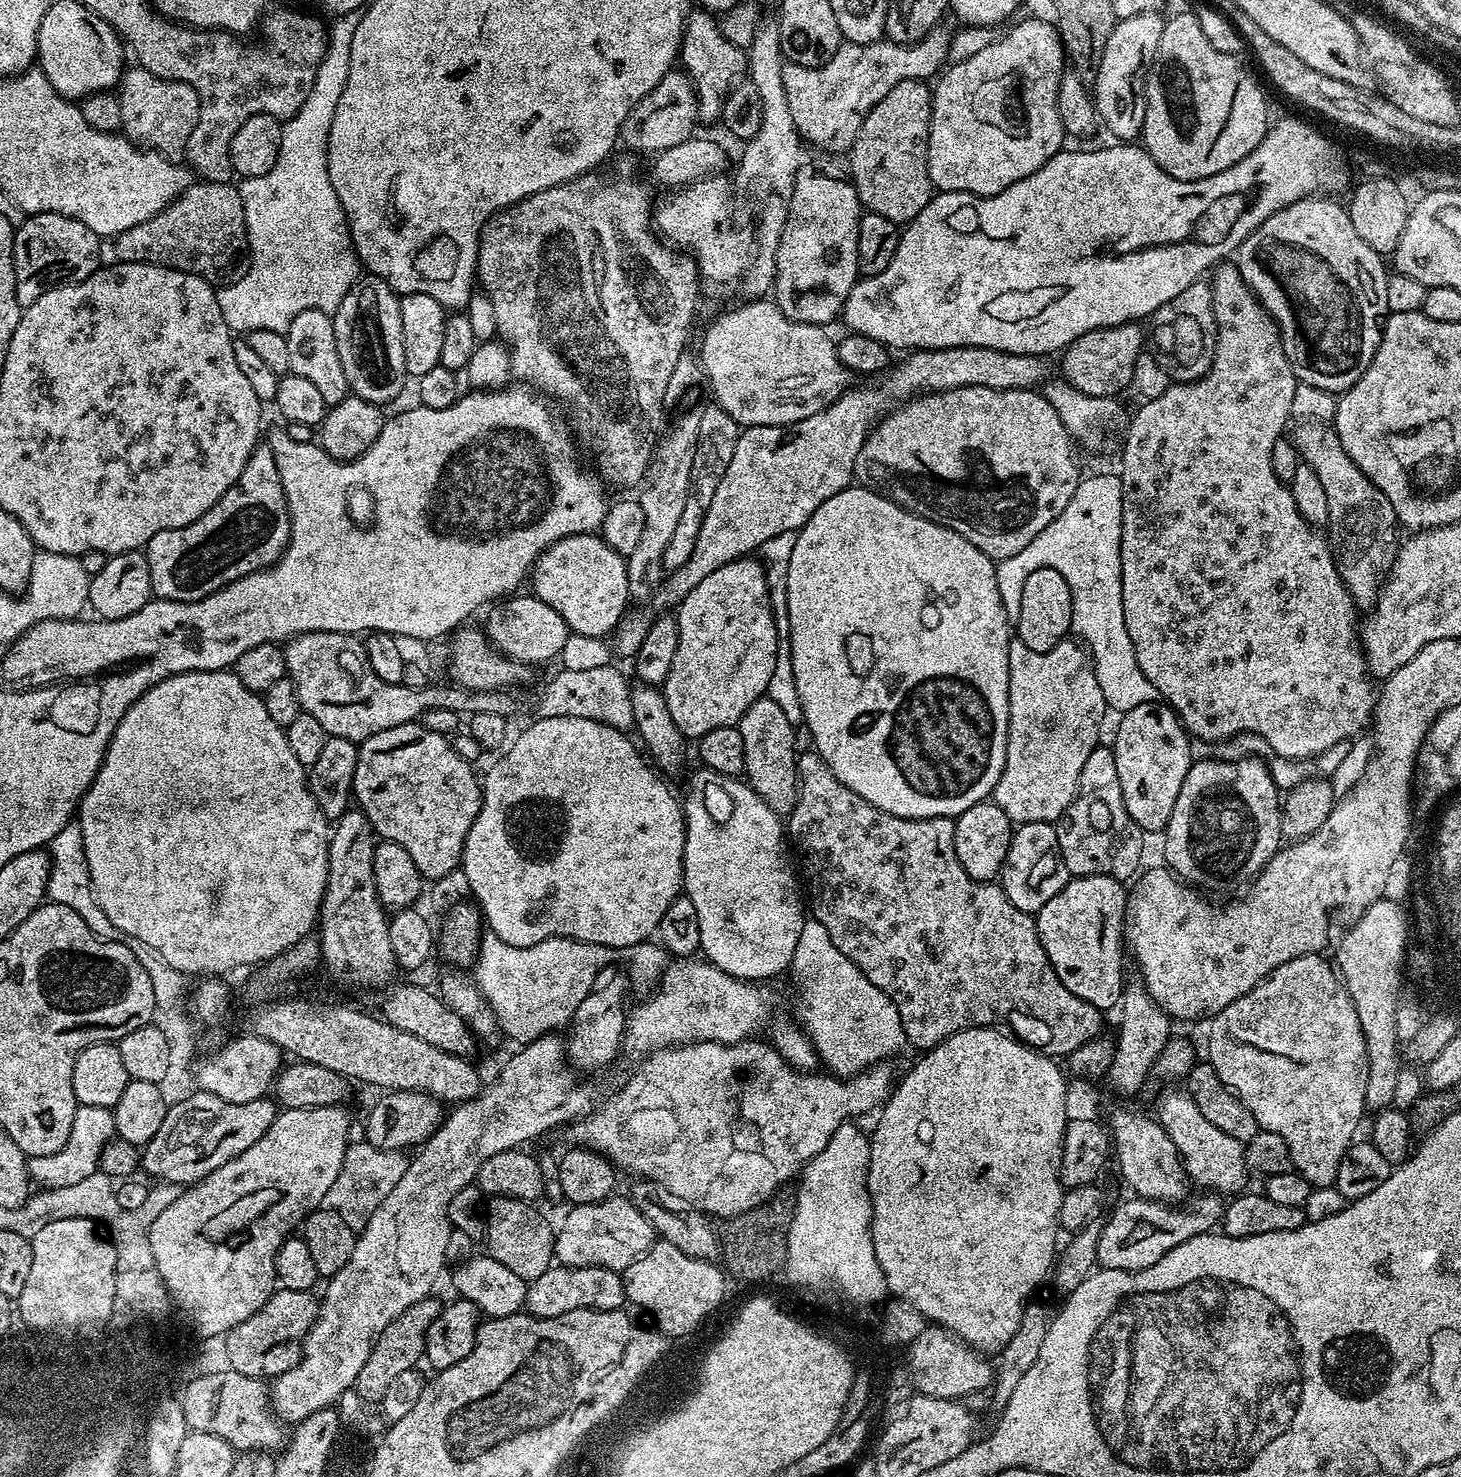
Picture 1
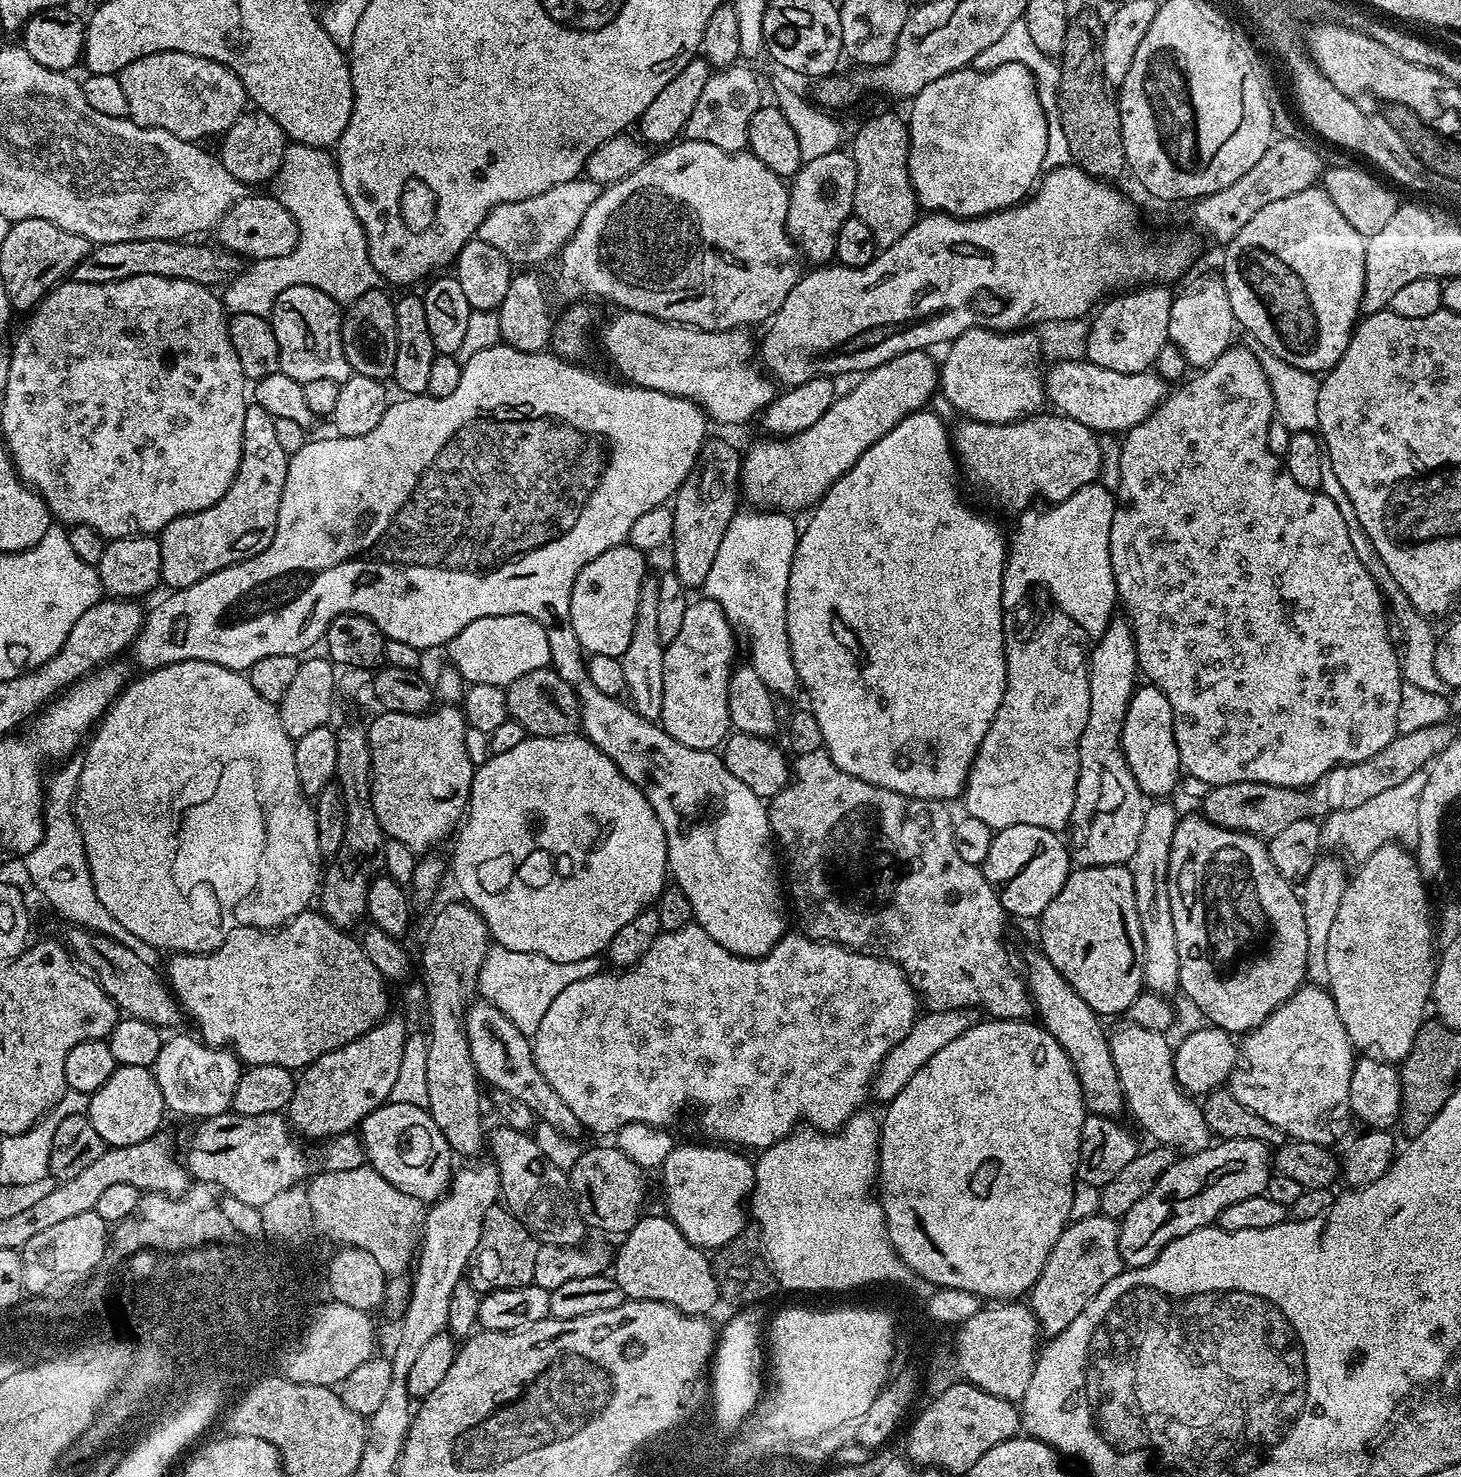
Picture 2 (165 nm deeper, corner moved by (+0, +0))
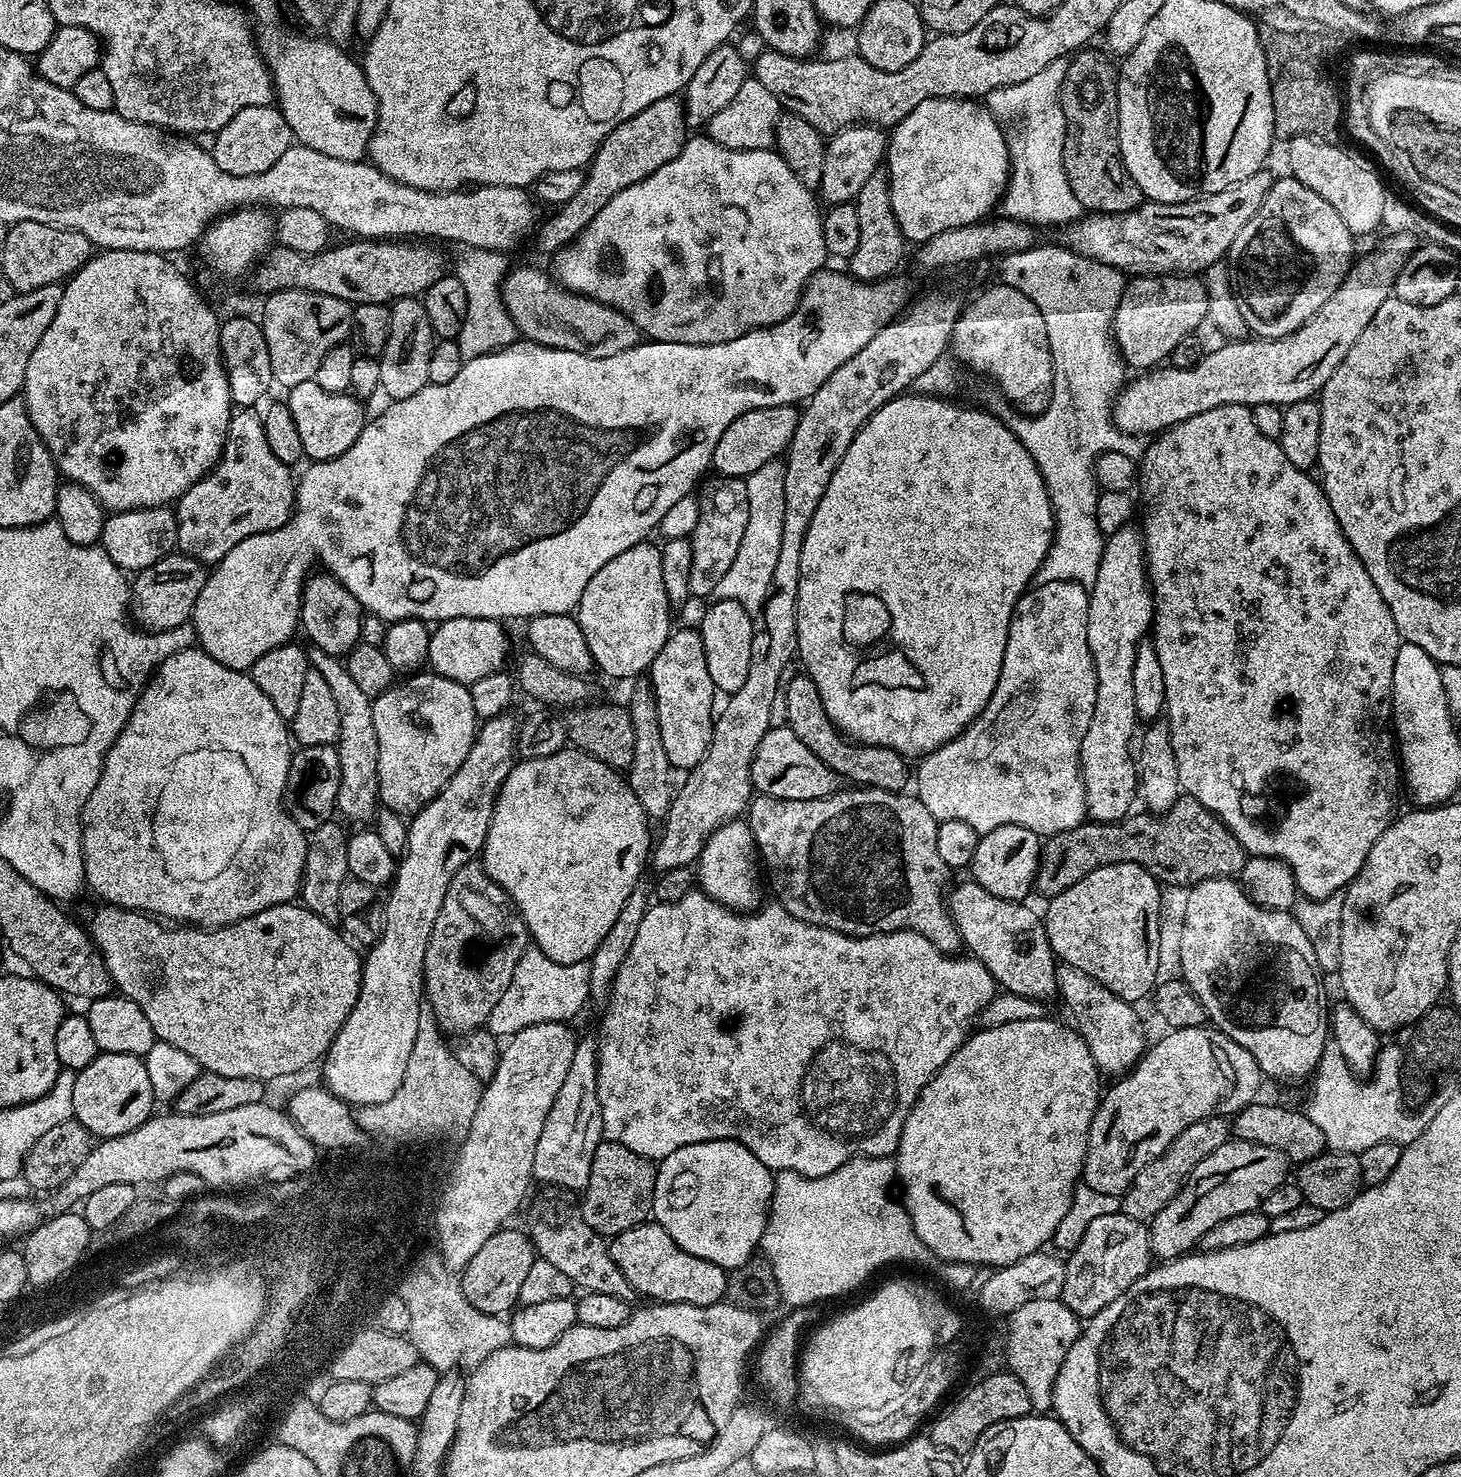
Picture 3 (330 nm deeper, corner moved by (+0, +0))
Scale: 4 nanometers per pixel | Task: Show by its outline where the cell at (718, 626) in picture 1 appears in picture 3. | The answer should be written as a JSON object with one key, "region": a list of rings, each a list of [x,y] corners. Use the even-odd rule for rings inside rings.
{"region":[[[677,627],[673,631],[666,646],[658,650],[658,658],[654,658],[650,683],[657,704],[657,722],[662,734],[663,749],[666,750],[672,768],[696,768],[710,746],[718,693],[710,678],[710,670],[706,670],[706,650],[695,627]]]}

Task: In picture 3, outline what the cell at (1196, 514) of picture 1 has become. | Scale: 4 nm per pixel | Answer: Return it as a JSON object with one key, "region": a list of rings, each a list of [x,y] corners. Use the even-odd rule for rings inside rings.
{"region":[[[1227,404],[1218,406],[1214,410],[1206,410],[1194,418],[1186,418],[1186,422],[1176,424],[1157,435],[1151,441],[1152,445],[1144,452],[1144,464],[1138,468],[1138,488],[1144,491],[1144,500],[1149,504],[1148,513],[1144,516],[1144,558],[1148,565],[1148,583],[1152,586],[1152,602],[1154,605],[1154,623],[1150,629],[1151,643],[1156,646],[1158,663],[1162,666],[1162,682],[1166,686],[1166,698],[1164,706],[1166,719],[1170,730],[1170,742],[1174,742],[1174,758],[1178,758],[1178,778],[1181,789],[1187,795],[1193,796],[1202,806],[1210,810],[1224,823],[1227,828],[1238,838],[1238,842],[1244,847],[1248,856],[1269,856],[1278,858],[1292,867],[1292,873],[1296,879],[1296,886],[1301,897],[1312,900],[1326,899],[1330,895],[1343,893],[1344,889],[1352,883],[1352,880],[1360,873],[1374,842],[1382,838],[1382,834],[1392,825],[1397,815],[1396,795],[1402,792],[1402,765],[1398,759],[1397,749],[1394,747],[1394,729],[1392,726],[1392,687],[1394,686],[1394,658],[1398,658],[1398,650],[1401,646],[1400,631],[1394,622],[1394,614],[1386,606],[1382,594],[1378,594],[1378,586],[1366,574],[1366,566],[1354,554],[1346,534],[1342,534],[1342,526],[1338,526],[1338,518],[1334,518],[1334,510],[1330,510],[1330,502],[1326,498],[1323,487],[1315,479],[1311,480],[1307,471],[1301,470],[1282,454],[1279,443],[1254,426],[1251,407],[1247,404]]]}

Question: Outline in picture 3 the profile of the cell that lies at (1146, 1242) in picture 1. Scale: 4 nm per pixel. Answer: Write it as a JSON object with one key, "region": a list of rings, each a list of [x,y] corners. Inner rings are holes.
{"region":[[[1229,1139],[1198,1162],[1177,1196],[1171,1198],[1148,1224],[1153,1257],[1167,1262],[1189,1255],[1199,1245],[1202,1234],[1218,1226],[1218,1222],[1234,1218],[1234,1214],[1257,1211],[1266,1194],[1289,1179],[1288,1168],[1290,1161],[1270,1146]]]}

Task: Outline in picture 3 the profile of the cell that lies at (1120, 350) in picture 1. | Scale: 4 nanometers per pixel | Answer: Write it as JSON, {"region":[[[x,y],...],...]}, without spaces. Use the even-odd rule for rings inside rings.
{"region":[[[1169,274],[1167,276],[1138,276],[1125,287],[1122,298],[1116,307],[1112,319],[1112,338],[1120,351],[1125,365],[1129,369],[1152,370],[1163,365],[1171,357],[1174,346],[1182,342],[1182,338],[1193,335],[1196,327],[1208,319],[1208,295],[1204,289],[1203,279],[1192,274]]]}

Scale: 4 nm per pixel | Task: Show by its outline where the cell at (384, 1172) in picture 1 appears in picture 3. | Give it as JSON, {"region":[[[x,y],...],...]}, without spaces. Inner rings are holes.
{"region":[[[442,1257],[421,1260],[404,1284],[404,1296],[412,1314],[406,1335],[416,1348],[417,1357],[435,1368],[437,1373],[459,1368],[471,1370],[494,1354],[494,1350],[512,1344],[511,1323],[499,1316],[474,1310],[474,1306],[466,1302],[466,1294],[462,1294],[457,1273],[445,1264]]]}

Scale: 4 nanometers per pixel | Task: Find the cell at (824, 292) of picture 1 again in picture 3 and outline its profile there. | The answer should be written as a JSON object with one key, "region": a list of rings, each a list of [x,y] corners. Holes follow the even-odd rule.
{"region":[[[854,124],[841,132],[831,133],[824,146],[819,199],[828,206],[855,201],[858,190],[862,190],[870,174],[879,171],[885,163],[889,139],[889,133],[875,124]]]}

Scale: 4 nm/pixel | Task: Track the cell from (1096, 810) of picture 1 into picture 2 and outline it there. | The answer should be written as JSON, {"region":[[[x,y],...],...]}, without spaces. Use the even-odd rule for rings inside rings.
{"region":[[[1114,618],[1108,629],[1095,641],[1088,662],[1090,718],[1086,718],[1086,730],[1082,730],[1082,738],[1078,746],[1080,769],[1078,770],[1074,810],[1070,821],[1070,833],[1072,832],[1070,856],[1082,868],[1114,866],[1115,864],[1127,865],[1134,858],[1134,850],[1138,850],[1138,838],[1142,834],[1146,797],[1141,792],[1134,774],[1130,774],[1130,766],[1126,762],[1124,751],[1120,748],[1120,735],[1126,718],[1126,710],[1138,684],[1136,676],[1138,677],[1136,639],[1132,633],[1132,626],[1127,619]]]}

